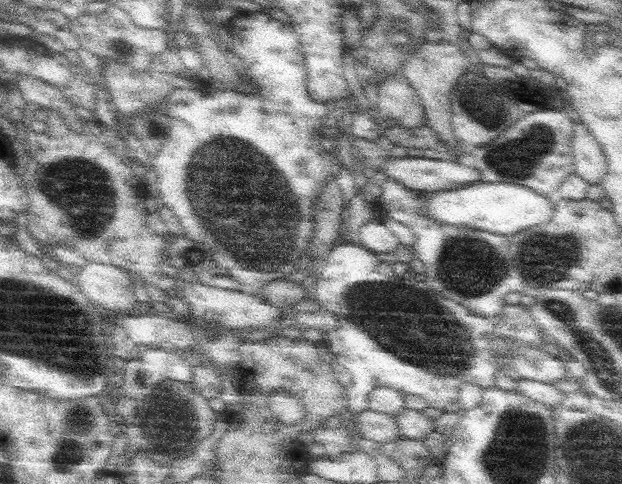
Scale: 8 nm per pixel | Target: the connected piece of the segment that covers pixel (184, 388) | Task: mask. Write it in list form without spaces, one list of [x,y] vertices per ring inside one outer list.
[[[163,381],[150,395],[143,399],[136,413],[136,425],[142,431],[135,442],[141,449],[159,452],[167,460],[178,458],[178,455],[182,458],[190,455],[198,443],[214,431],[217,413],[192,382]]]

